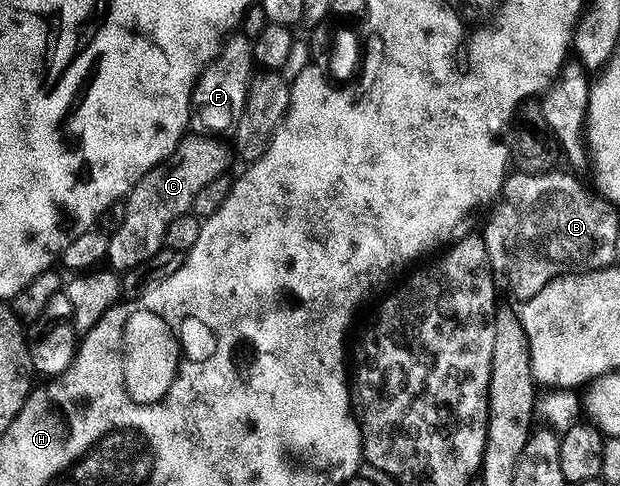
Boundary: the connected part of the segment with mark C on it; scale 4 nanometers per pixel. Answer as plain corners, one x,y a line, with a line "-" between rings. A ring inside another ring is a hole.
187,134
172,150
164,162
160,162
125,197
124,220
114,232
109,233
108,254
105,263
115,273
133,272
145,266
153,256
159,255
164,248
164,234
168,234
168,225
175,218
187,215
196,202
196,194
212,178
227,175
232,152
222,145
221,139
213,136
195,136

